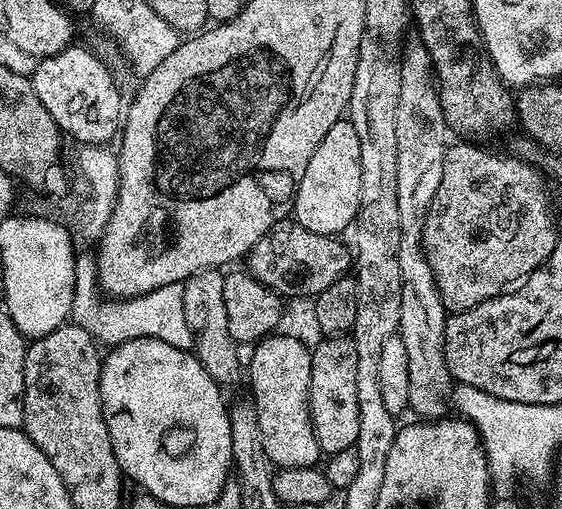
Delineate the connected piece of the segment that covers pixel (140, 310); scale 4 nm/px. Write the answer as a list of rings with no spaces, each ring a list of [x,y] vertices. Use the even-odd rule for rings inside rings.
[[[77,256],[76,286],[72,300],[71,324],[80,325],[96,338],[101,346],[121,345],[130,339],[142,339],[145,331],[156,331],[160,325],[160,309],[172,309],[178,305],[178,289],[175,285],[158,287],[141,297],[130,297],[124,300],[105,299],[96,283],[96,270],[91,256]]]

